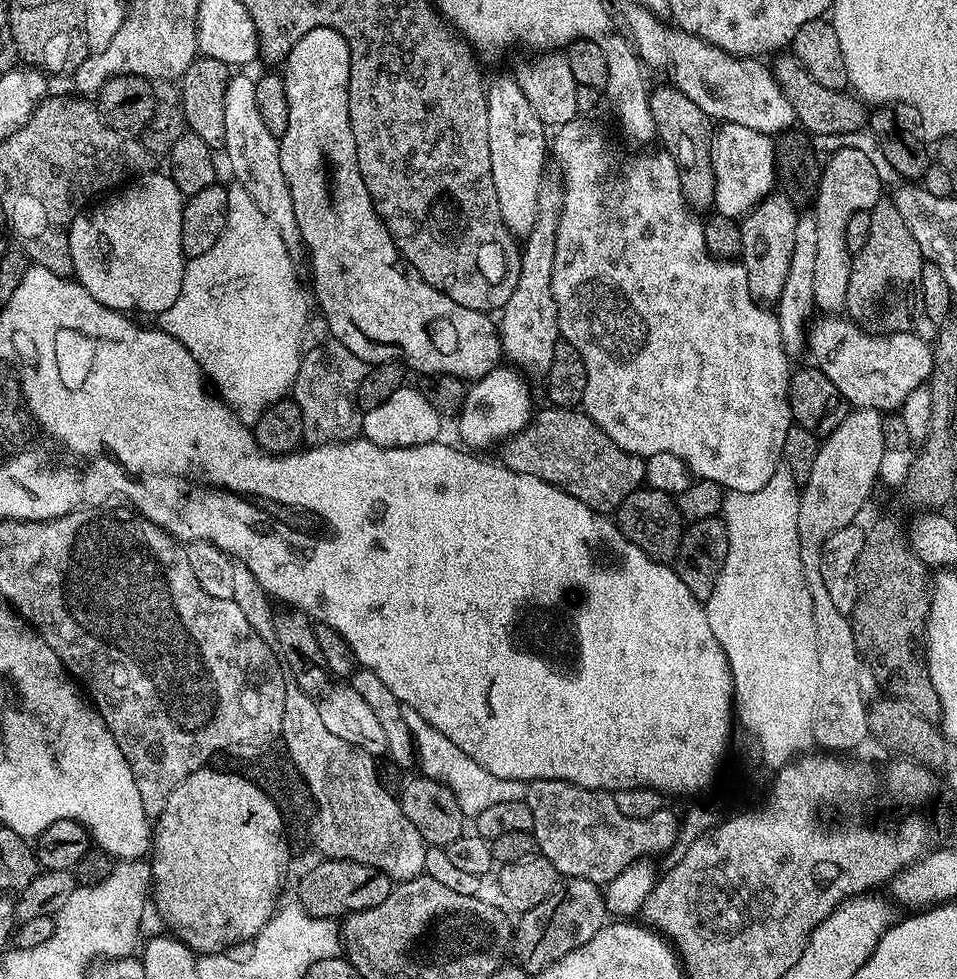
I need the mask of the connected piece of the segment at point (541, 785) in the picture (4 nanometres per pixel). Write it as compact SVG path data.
M533 780L527 785L526 799L530 814L534 814L531 832L537 839L539 855L550 858L564 878L586 878L607 885L635 860L677 847L680 838L681 821L668 806L650 814L650 818L628 818L618 810L615 795L565 780Z

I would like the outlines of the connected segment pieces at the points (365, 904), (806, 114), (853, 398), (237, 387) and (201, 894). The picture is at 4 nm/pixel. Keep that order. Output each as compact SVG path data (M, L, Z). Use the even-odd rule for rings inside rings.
M321 859L311 871L299 877L300 896L298 902L316 919L336 920L349 916L351 912L370 910L370 906L378 906L392 893L394 881L382 870L374 866L366 866L353 860Z
M780 54L773 60L776 61L771 61L770 64L772 76L778 86L782 86L782 94L786 94L790 106L794 106L796 124L804 127L808 134L850 134L865 127L866 104L859 95L851 96L851 91L848 90L839 92L830 90L830 86L818 86L818 82L806 74L806 70L791 54Z
M824 314L819 318L811 321L806 333L811 363L838 386L852 408L879 408L881 413L891 413L931 376L932 344L915 336L915 331L873 334L840 314Z
M239 186L229 187L228 213L218 242L214 242L214 246L210 246L210 250L206 250L206 254L198 254L185 263L182 290L178 294L177 300L174 301L174 306L170 306L170 310L159 313L158 316L160 331L176 338L182 346L186 346L186 350L190 350L190 354L194 354L198 366L204 371L205 377L210 381L211 387L215 389L220 399L236 413L236 417L240 421L249 426L255 424L257 418L271 404L285 399L291 393L292 384L296 380L296 375L300 369L302 355L300 343L304 340L304 327L308 324L308 300L304 297L304 288L300 285L299 278L296 277L296 268L298 268L297 261L292 260L290 254L287 253L286 245L282 242L282 235L278 232L278 227L275 226L274 222L258 210L258 206L254 204L254 199L250 198L246 190Z
M212 766L199 768L194 774L187 776L183 782L175 788L168 796L168 801L154 824L154 835L150 845L150 863L152 866L152 883L154 894L160 898L160 908L164 908L164 916L168 924L172 924L171 935L181 940L188 948L220 948L220 944L232 944L232 940L244 940L244 936L252 936L256 928L260 928L260 923L267 923L271 917L268 914L268 900L276 897L276 872L282 870L272 856L285 854L282 843L281 819L279 814L282 811L279 803L269 803L261 792L257 791L255 779L244 776L235 776L232 772L215 772ZM236 860L252 860L249 868L244 868L240 876L236 876Z

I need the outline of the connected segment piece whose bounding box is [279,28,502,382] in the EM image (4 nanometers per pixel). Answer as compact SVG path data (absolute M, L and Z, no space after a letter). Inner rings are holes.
M315 28L310 30L288 51L288 55L282 64L282 75L284 78L284 89L290 106L290 122L286 122L286 134L279 137L280 156L282 171L289 184L291 201L294 204L295 217L298 220L298 227L301 230L302 242L305 253L311 258L312 255L312 288L316 291L316 300L320 303L320 312L328 323L331 339L337 340L350 354L358 354L365 365L381 364L395 360L396 363L404 365L405 369L416 371L416 374L425 376L437 376L438 374L450 374L457 376L465 382L475 382L482 379L490 370L494 370L501 363L502 349L500 346L500 333L495 319L487 312L478 310L466 310L466 306L458 306L446 294L434 290L430 282L423 280L418 270L413 268L397 250L390 238L390 230L382 222L382 218L374 210L374 202L366 190L366 182L362 182L362 174L358 170L358 154L354 134L350 130L350 114L348 113L348 87L350 86L350 46L338 30L329 28Z

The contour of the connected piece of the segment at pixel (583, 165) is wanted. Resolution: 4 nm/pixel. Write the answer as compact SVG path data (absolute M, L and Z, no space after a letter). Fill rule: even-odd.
M577 118L566 122L562 127L555 129L554 137L550 142L550 152L556 156L555 167L562 173L564 181L564 197L562 198L562 210L558 218L558 230L556 231L556 249L554 250L554 274L552 275L552 293L554 294L554 302L558 306L558 322L560 323L560 334L563 339L570 342L570 346L574 346L574 350L578 350L578 354L582 354L584 365L586 366L586 394L584 395L584 403L582 410L599 426L602 434L606 434L606 438L610 438L610 442L614 442L614 446L618 446L622 450L626 450L635 456L649 457L654 454L674 454L678 458L682 458L682 462L686 462L688 471L692 473L697 480L709 480L720 485L721 488L728 492L753 492L754 490L762 490L762 486L766 486L766 482L770 482L770 478L774 474L776 468L781 467L782 457L784 454L784 443L786 442L786 430L790 430L793 426L792 411L790 410L790 402L788 401L788 377L790 375L790 357L782 346L782 334L778 330L778 322L776 321L775 311L768 312L763 303L757 302L750 294L748 283L746 282L746 270L743 264L732 258L714 258L713 253L708 251L706 246L706 238L704 237L704 226L701 217L686 202L686 198L682 194L682 182L678 178L678 166L674 162L674 158L670 158L670 154L663 150L657 150L653 156L615 156L612 148L608 145L608 140L604 137L604 132L596 124L591 124L591 119Z

